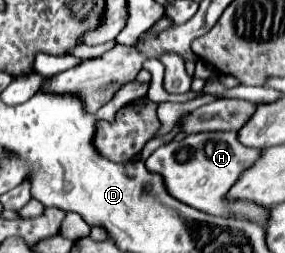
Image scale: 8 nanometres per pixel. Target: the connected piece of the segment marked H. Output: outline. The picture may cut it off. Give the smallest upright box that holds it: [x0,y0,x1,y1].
[145,133,261,215]

